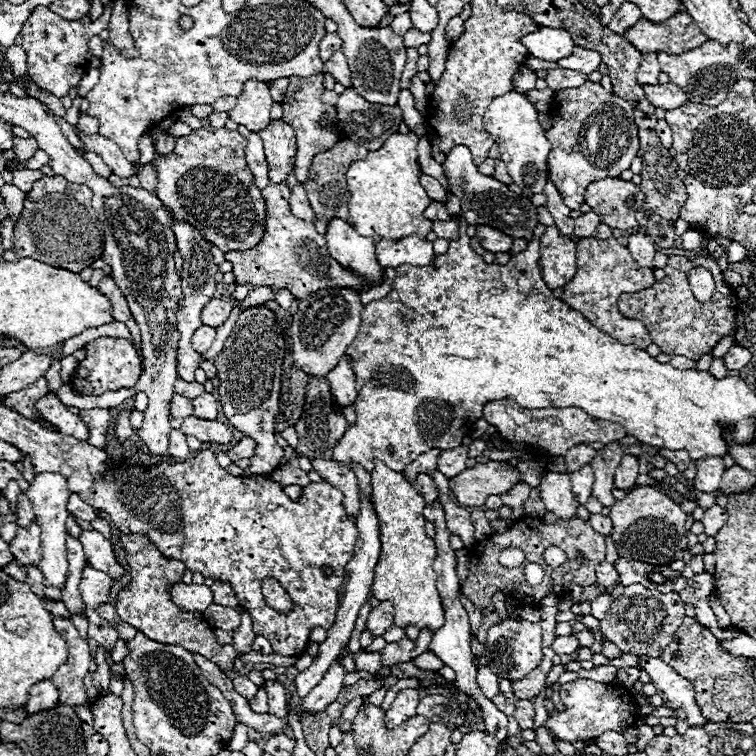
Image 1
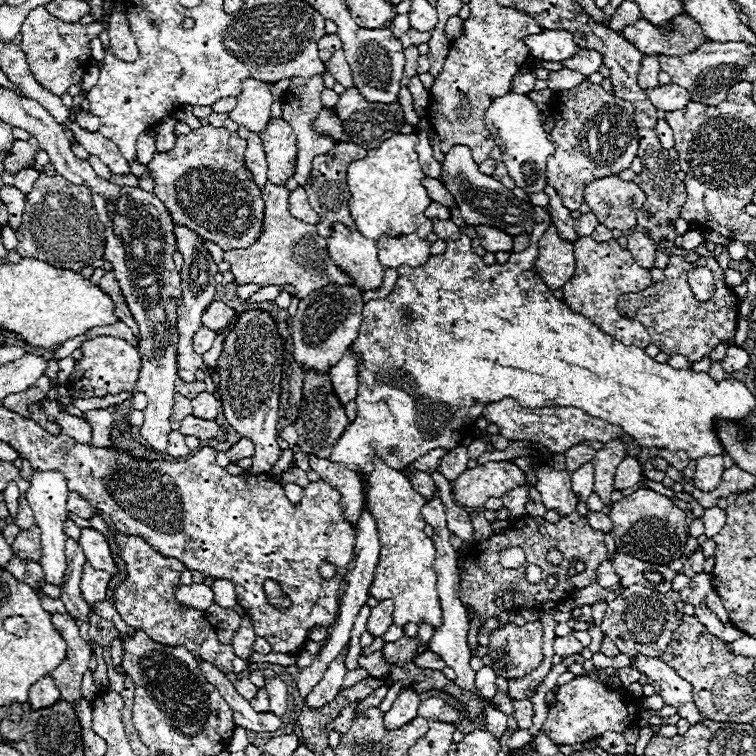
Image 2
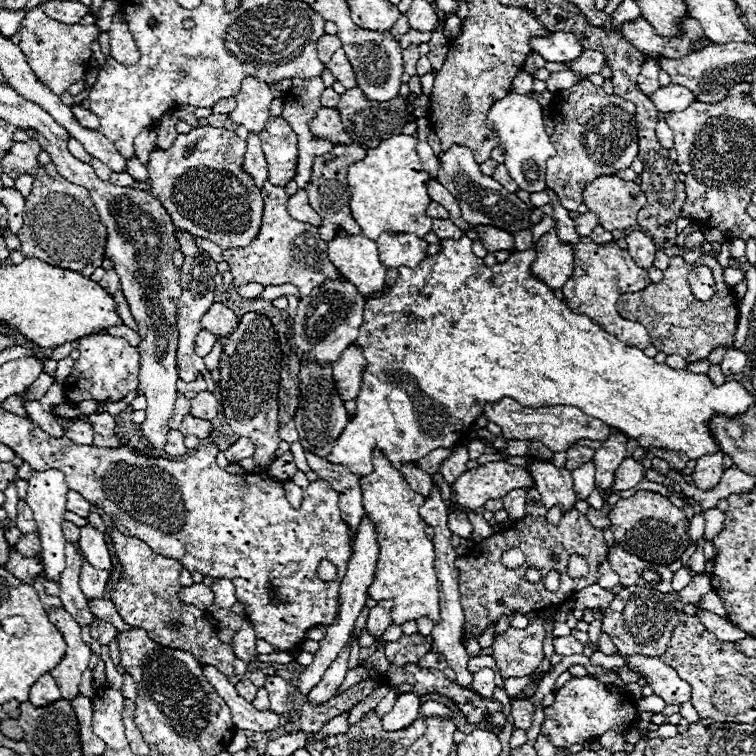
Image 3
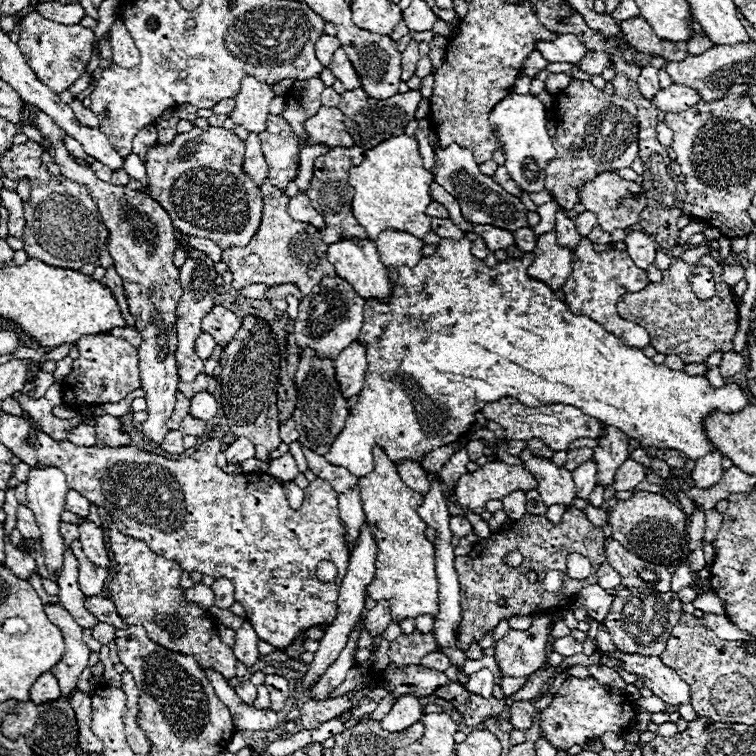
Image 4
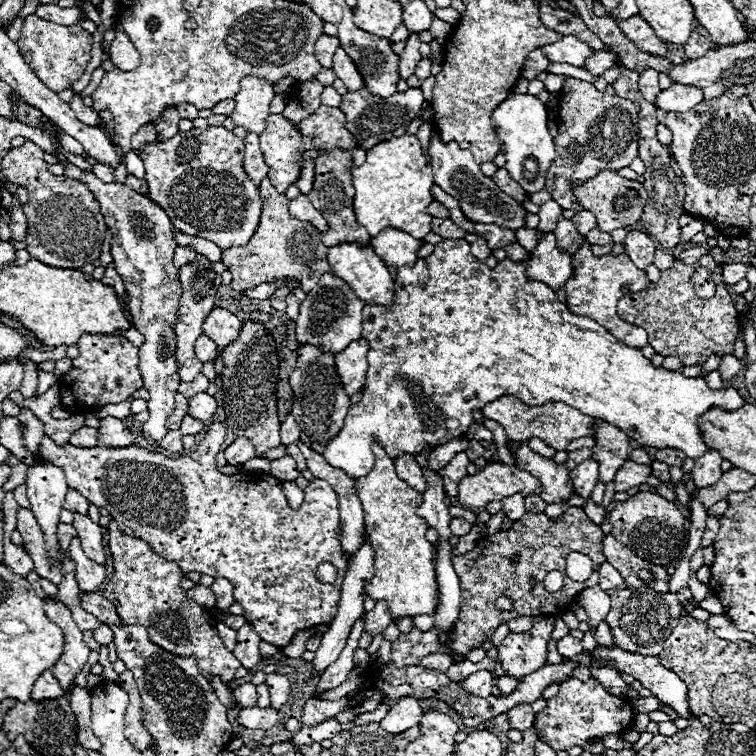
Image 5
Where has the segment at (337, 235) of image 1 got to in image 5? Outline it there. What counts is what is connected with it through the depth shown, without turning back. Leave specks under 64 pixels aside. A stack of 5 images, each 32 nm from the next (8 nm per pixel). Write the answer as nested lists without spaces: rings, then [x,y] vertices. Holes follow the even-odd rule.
[[[360,242],[354,244],[338,244],[328,248],[328,262],[334,268],[334,274],[338,278],[344,278],[344,282],[348,282],[356,294],[360,294],[360,300],[368,302],[380,302],[382,306],[392,306],[392,298],[394,298],[394,280],[390,278],[388,268],[384,266],[384,262],[380,260],[380,256],[374,252],[374,246],[362,246]]]

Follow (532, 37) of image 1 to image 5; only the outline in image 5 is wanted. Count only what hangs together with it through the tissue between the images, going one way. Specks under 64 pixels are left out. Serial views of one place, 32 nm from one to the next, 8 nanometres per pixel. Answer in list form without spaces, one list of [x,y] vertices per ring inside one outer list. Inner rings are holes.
[[[562,36],[558,42],[540,46],[540,50],[550,62],[566,62],[572,66],[582,66],[588,54],[594,54],[594,50],[580,42],[576,36]]]

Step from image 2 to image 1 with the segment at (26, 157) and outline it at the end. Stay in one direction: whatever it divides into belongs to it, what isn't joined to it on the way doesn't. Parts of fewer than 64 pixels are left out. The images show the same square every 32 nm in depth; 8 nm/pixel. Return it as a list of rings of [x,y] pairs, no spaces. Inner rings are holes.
[[[14,136],[14,148],[12,150],[16,152],[16,158],[10,160],[10,162],[26,162],[38,150],[38,144],[36,144],[34,138],[18,138],[18,136]]]

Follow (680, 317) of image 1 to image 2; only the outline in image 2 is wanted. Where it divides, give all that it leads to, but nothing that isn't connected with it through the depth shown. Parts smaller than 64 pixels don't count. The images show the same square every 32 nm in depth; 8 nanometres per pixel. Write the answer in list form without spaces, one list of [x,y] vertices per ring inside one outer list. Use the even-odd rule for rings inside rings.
[[[673,255],[670,256],[668,266],[664,270],[664,280],[656,282],[654,286],[648,286],[648,290],[620,296],[618,310],[626,318],[642,322],[648,328],[652,344],[656,344],[660,352],[682,354],[690,362],[698,362],[702,360],[702,356],[708,356],[720,342],[734,340],[738,320],[738,296],[724,282],[724,272],[712,256],[710,258],[700,256],[696,262],[686,262],[686,258]],[[696,266],[706,266],[714,274],[716,292],[708,302],[698,302],[688,286],[686,274]]]

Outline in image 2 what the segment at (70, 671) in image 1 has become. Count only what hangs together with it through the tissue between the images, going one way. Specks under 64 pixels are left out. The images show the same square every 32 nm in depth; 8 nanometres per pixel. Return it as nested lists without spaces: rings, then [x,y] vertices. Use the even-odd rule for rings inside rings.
[[[52,614],[52,624],[60,630],[62,638],[68,646],[68,658],[52,672],[52,680],[60,690],[60,700],[74,704],[84,698],[82,694],[82,676],[88,670],[88,662],[92,658],[92,648],[86,640],[80,638],[78,626],[72,616]]]

